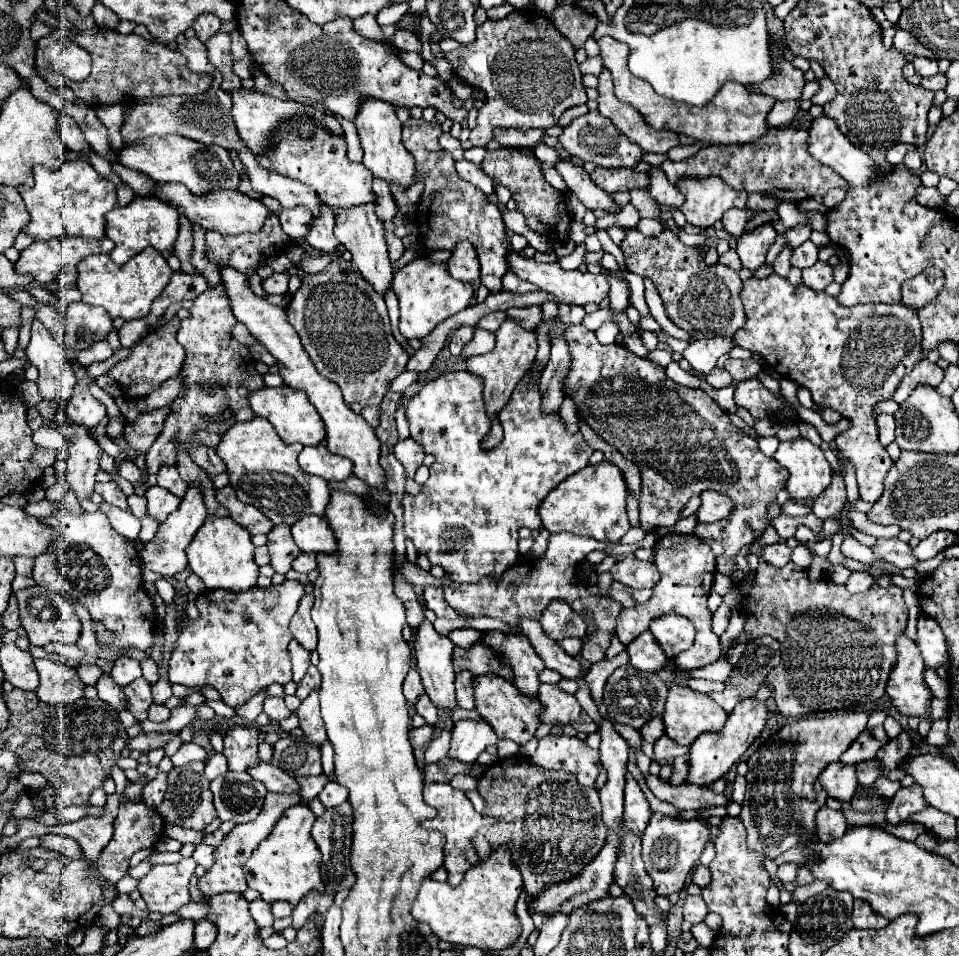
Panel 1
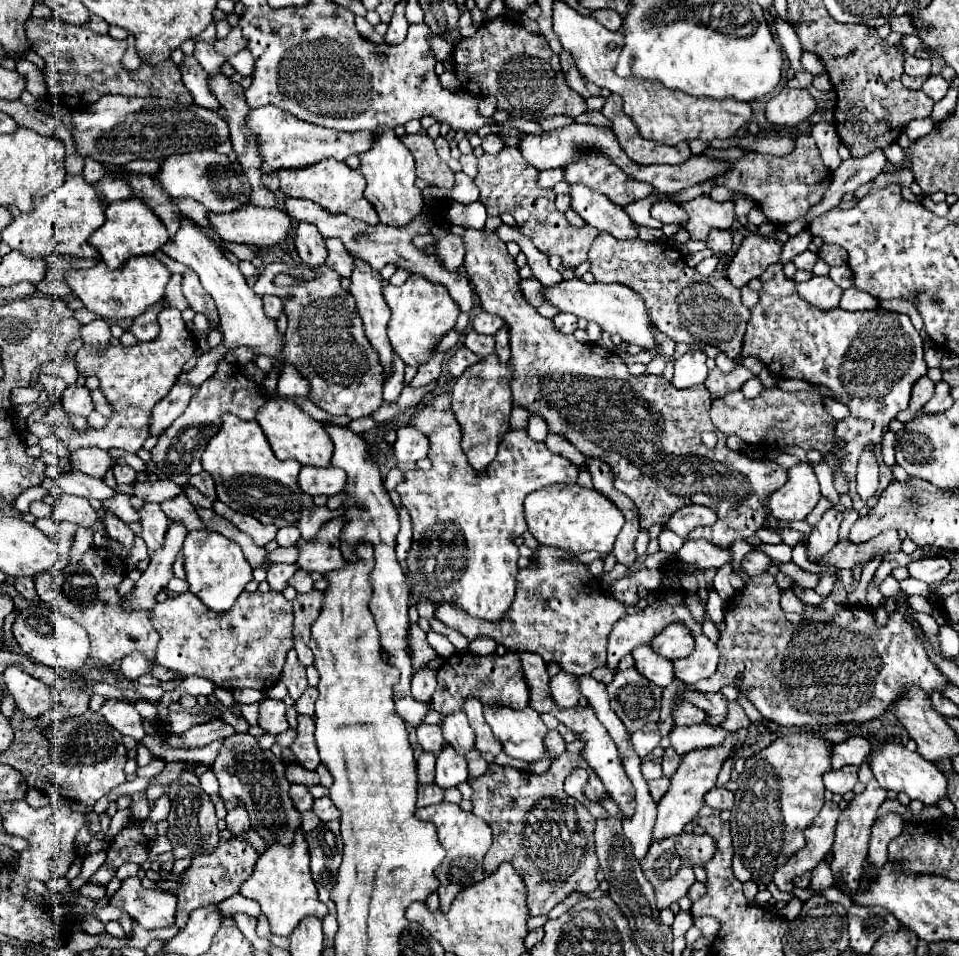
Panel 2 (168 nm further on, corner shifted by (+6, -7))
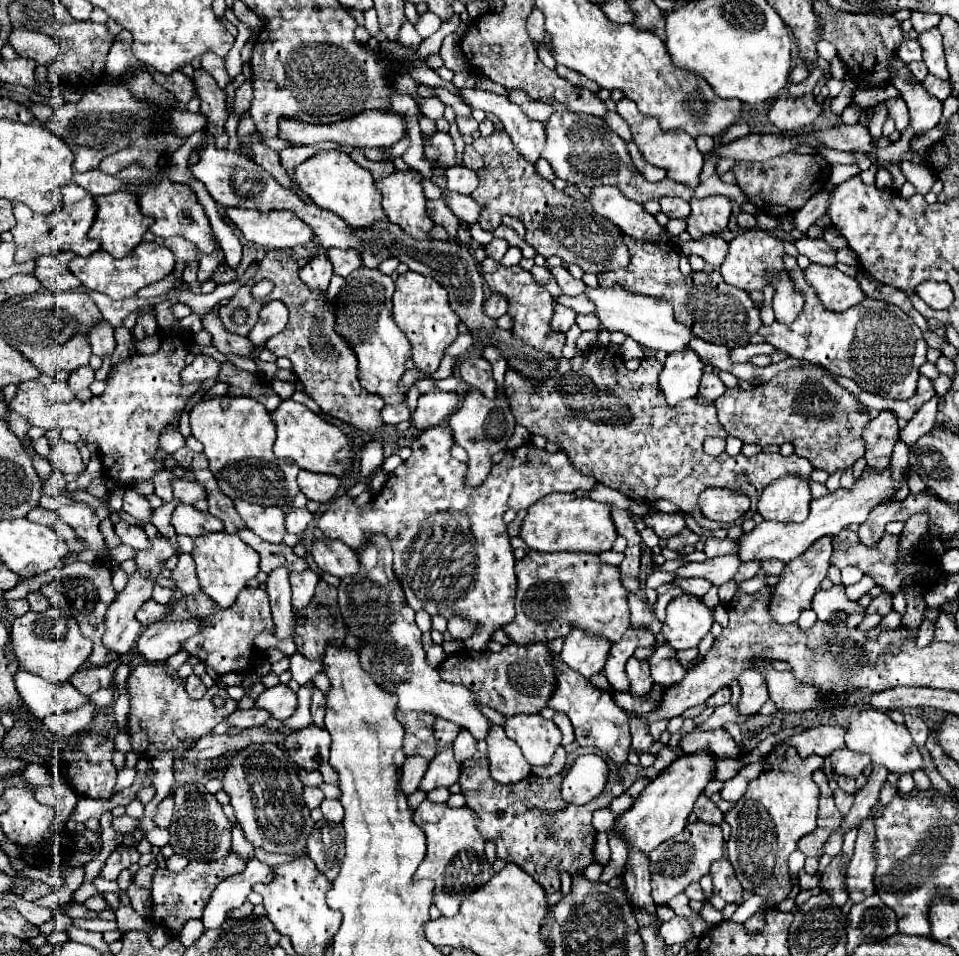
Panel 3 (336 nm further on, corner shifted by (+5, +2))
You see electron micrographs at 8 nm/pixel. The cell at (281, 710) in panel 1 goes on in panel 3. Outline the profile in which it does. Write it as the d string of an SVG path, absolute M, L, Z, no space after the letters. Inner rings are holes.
M278 684L274 688L264 690L258 696L256 706L272 712L272 718L276 720L288 720L296 712L298 700L296 700L296 694L286 684Z

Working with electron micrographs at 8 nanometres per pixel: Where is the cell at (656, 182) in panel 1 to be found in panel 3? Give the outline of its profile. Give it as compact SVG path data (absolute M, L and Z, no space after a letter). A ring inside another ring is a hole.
M666 196L660 200L660 206L668 218L688 218L690 216L690 204L682 198Z

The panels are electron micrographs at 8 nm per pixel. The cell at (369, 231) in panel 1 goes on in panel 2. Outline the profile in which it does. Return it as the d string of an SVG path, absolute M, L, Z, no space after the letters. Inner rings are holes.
M353 255L353 273L351 273L351 295L357 301L359 315L363 319L365 335L369 337L371 345L377 349L383 375L387 377L391 373L391 361L393 361L393 347L387 337L387 323L391 317L389 305L383 299L383 279L377 269L369 267L363 259L357 259Z

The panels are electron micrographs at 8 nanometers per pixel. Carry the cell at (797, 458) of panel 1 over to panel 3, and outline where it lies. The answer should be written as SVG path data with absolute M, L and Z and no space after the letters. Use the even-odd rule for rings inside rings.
M786 476L774 480L758 500L758 514L774 522L804 522L808 518L810 488L806 480Z

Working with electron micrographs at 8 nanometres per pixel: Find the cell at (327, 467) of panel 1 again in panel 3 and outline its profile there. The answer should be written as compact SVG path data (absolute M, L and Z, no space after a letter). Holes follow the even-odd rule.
M300 470L298 474L298 486L300 486L300 492L308 498L308 500L314 500L314 502L328 502L334 498L338 486L340 486L340 480L336 476L328 476L328 474L312 474L312 472L306 472L306 470Z

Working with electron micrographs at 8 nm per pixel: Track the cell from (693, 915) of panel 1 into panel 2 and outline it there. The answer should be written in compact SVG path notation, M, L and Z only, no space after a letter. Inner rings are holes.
M679 911L675 915L675 923L671 925L673 937L683 937L693 927L693 915L689 911Z

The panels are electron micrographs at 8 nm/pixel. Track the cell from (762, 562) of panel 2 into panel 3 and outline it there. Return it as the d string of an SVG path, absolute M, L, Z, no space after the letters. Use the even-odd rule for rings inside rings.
M720 556L720 558L710 558L704 562L688 562L682 564L674 576L676 578L692 578L692 576L700 576L710 580L714 586L720 586L724 582L728 582L734 572L738 570L740 562L736 556Z

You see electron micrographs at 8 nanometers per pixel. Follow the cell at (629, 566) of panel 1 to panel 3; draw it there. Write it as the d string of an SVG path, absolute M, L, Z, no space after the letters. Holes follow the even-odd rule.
M630 598L628 602L630 602L630 612L632 612L630 628L646 628L646 630L658 634L662 622L656 618L656 614L652 614L648 600L646 598Z

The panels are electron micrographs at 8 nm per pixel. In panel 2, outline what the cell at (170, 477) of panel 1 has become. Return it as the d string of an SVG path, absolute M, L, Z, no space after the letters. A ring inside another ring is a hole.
M183 493L177 495L177 497L173 497L173 499L169 499L169 501L163 501L163 503L161 503L161 509L163 509L163 513L165 513L169 519L173 519L173 521L183 521L189 531L193 531L193 529L203 529L203 523L201 523L201 519L199 519L195 507L189 503L189 499L187 499Z

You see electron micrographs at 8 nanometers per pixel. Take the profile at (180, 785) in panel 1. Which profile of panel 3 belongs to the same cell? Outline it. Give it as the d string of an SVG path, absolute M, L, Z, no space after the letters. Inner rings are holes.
M186 784L174 790L174 818L170 824L170 846L176 854L198 862L222 860L232 850L232 822L222 812L220 802L202 784Z

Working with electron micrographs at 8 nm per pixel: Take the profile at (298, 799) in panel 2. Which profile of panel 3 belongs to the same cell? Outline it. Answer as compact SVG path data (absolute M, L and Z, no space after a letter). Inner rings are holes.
M306 786L306 788L304 788L304 802L306 802L306 806L308 806L310 810L318 808L322 800L324 800L324 794L322 794L320 788L316 788L316 786Z

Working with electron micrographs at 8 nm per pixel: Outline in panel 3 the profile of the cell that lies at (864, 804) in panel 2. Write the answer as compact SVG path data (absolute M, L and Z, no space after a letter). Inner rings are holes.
M834 856L832 858L830 866L826 868L826 872L820 874L818 888L822 892L830 894L832 902L842 908L848 902L848 892L844 888L844 872L840 872L840 862L842 862L842 856Z

